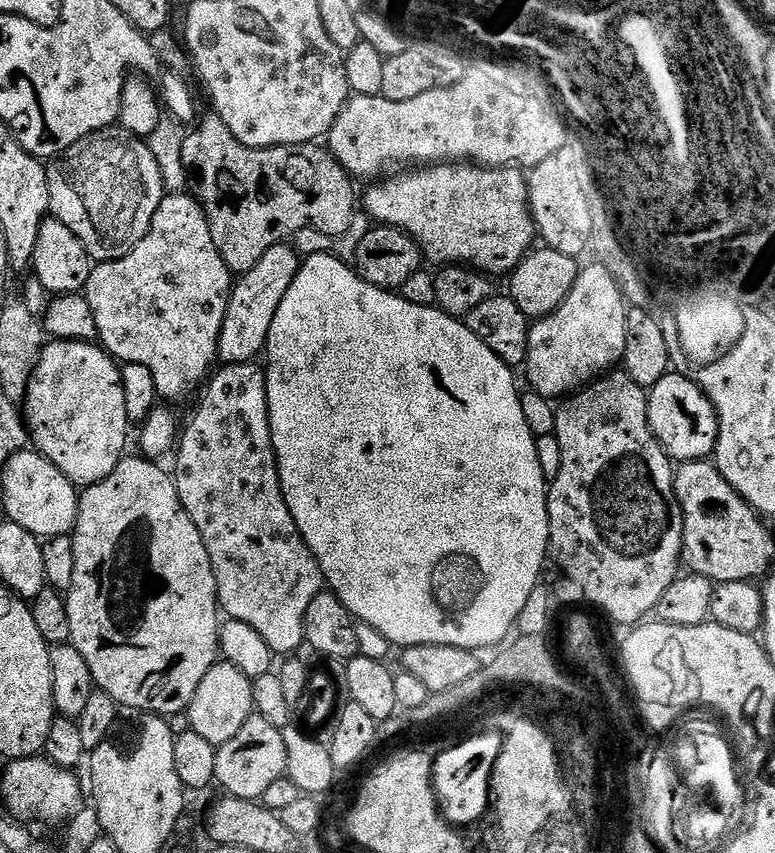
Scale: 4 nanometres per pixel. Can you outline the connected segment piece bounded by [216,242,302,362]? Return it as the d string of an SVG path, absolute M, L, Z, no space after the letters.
M285 242L270 246L270 250L266 250L266 254L262 254L262 258L258 258L258 262L233 283L228 293L224 328L216 343L216 354L221 361L252 362L259 352L261 355L265 351L274 314L282 298L286 298L286 290L290 290L290 282L294 282L302 263L290 245Z

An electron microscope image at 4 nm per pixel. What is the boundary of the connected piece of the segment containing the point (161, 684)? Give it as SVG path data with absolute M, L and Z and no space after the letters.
M136 455L137 457L130 456L121 459L118 467L107 478L100 480L97 484L87 485L79 493L80 509L76 515L76 527L71 533L72 545L74 546L74 574L72 575L72 585L66 590L69 630L76 636L97 636L100 639L100 648L104 651L104 664L106 667L112 668L113 677L97 675L94 684L99 691L110 694L113 700L121 705L133 704L134 707L148 712L144 714L171 718L170 716L176 716L179 712L180 715L187 713L190 702L194 698L198 686L202 683L202 678L206 678L208 671L218 662L218 657L221 655L222 609L220 601L216 599L216 575L212 569L210 554L202 542L202 534L198 530L198 526L194 526L194 522L178 498L175 479L169 473L167 476L156 465L159 463L148 458L141 458L139 455Z

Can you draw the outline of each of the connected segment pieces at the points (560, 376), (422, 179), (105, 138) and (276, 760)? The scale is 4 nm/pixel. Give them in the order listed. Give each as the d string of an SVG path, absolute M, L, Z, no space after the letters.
M588 264L581 267L568 296L549 316L539 317L529 327L526 365L533 390L540 396L564 398L585 383L584 352L568 344L600 344L601 366L608 368L604 370L615 369L624 359L628 311L619 284L605 266Z
M447 162L415 170L373 183L365 196L363 193L362 208L376 219L373 221L377 225L400 228L412 237L425 261L433 260L436 266L471 266L477 272L497 278L507 277L533 251L532 239L535 241L538 233L528 208L528 182L519 167L486 168L472 162Z
M119 126L82 138L75 146L74 155L76 158L61 166L60 176L68 183L73 197L84 196L80 204L82 214L90 218L94 230L86 232L88 241L84 246L93 261L120 260L150 230L154 214L166 195L165 175L147 143Z
M261 715L248 719L228 743L219 745L215 756L215 781L224 788L227 795L240 800L261 799L274 782L283 779L287 773L285 766L285 743L281 731L272 728Z

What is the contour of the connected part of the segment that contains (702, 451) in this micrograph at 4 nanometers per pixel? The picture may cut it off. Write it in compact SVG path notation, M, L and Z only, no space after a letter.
M665 375L657 384L653 385L648 392L648 427L652 429L652 435L660 441L660 447L668 453L669 457L676 462L689 460L704 460L713 455L716 447L716 411L712 404L701 391L700 385L695 379L684 376Z

